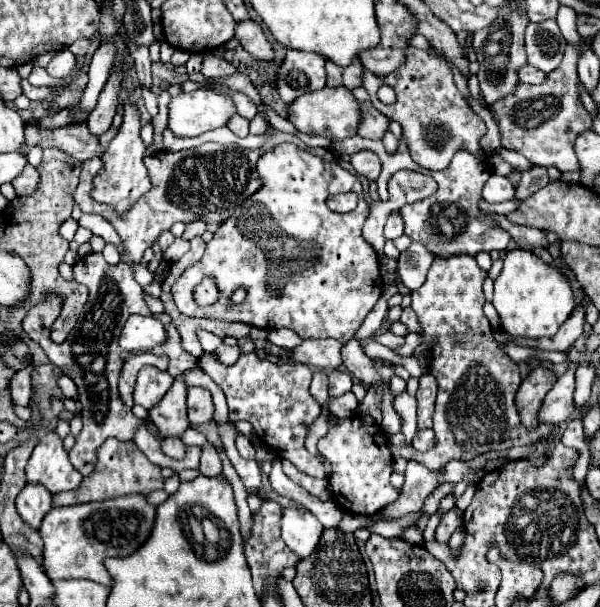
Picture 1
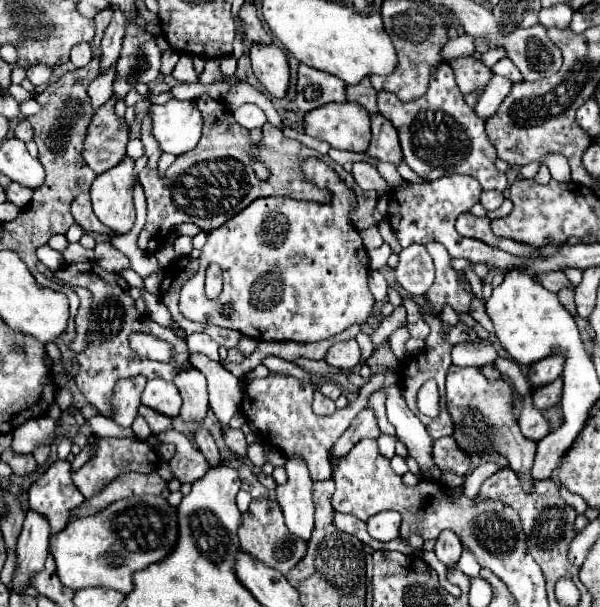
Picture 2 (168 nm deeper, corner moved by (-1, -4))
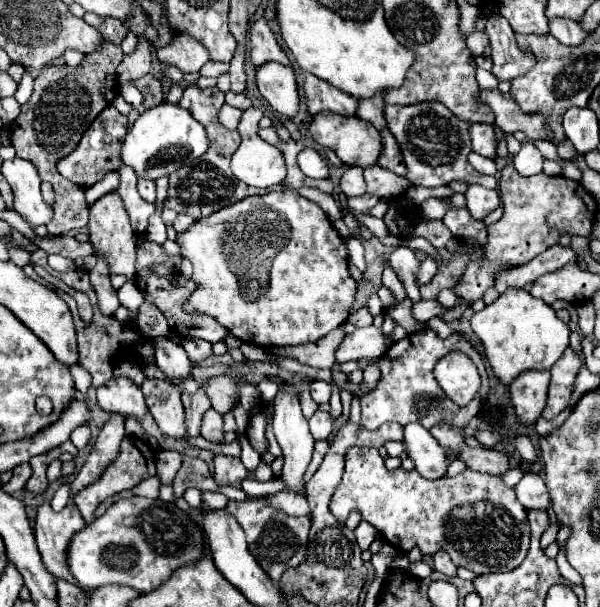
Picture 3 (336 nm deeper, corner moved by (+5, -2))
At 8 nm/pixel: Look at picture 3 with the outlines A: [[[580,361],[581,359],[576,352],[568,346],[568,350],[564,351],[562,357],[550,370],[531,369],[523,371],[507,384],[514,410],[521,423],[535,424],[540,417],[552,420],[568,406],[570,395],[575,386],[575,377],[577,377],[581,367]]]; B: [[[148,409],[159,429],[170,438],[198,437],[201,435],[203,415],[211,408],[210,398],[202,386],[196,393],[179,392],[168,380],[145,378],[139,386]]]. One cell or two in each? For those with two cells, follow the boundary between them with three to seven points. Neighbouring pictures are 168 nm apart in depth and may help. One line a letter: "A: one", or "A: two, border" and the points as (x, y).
A: two, border (550, 370), (546, 399), (540, 411), (541, 416)
B: two, border (181, 392), (180, 400), (184, 409), (186, 435)

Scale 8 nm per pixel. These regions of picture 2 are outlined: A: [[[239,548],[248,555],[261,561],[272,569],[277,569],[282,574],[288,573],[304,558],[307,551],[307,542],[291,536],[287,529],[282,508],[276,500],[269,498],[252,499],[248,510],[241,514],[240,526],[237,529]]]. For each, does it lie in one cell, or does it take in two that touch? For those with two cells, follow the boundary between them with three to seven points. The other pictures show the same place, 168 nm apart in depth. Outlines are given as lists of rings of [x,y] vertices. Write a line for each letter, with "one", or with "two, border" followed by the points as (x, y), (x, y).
A: one

